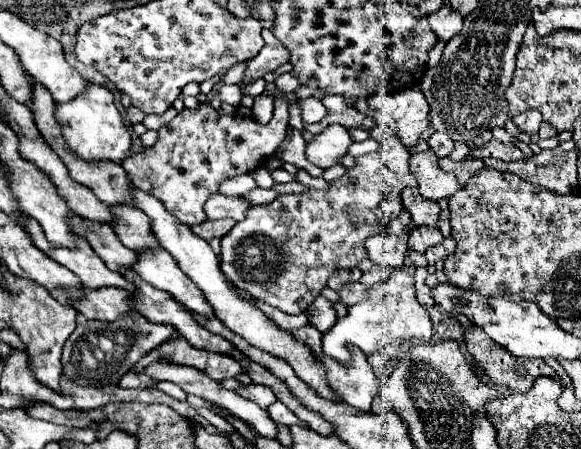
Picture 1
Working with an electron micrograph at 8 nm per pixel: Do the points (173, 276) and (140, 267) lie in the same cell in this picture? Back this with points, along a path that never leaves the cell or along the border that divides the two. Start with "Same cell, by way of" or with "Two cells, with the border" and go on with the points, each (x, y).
Same cell, by way of (157, 274)

